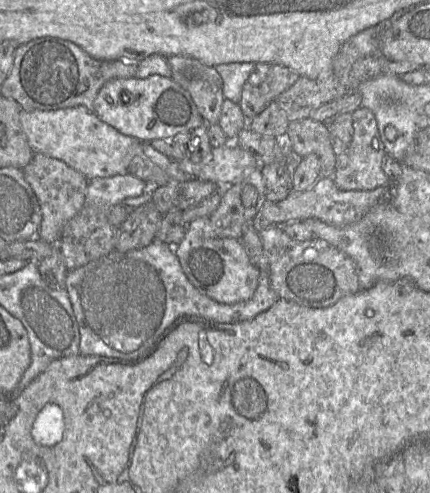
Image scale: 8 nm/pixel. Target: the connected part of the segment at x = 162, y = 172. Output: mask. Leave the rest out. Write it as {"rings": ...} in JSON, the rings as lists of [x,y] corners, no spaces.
{"rings":[[[142,143],[142,151],[142,154],[135,155],[131,159],[127,173],[144,180],[146,183],[156,183],[158,186],[167,184],[169,181],[178,181],[170,180],[167,174],[167,170],[174,160],[168,158],[161,152],[156,151],[150,143]]]}

